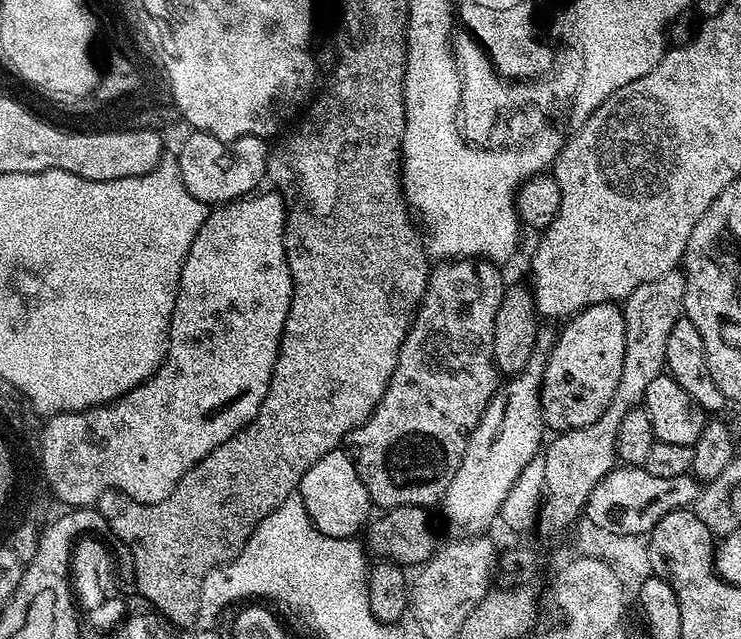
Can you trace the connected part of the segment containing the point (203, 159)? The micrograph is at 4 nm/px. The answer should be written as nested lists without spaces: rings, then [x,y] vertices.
[[[193,131],[179,145],[180,177],[204,204],[219,206],[255,193],[268,174],[270,144],[263,136],[243,136],[237,140],[219,140],[205,132]]]

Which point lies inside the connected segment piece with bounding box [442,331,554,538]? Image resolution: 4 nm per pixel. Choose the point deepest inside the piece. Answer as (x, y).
(508, 436)

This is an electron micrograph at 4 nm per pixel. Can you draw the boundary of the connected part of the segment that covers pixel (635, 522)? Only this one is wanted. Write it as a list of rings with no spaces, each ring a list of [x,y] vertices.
[[[624,464],[613,468],[599,480],[587,500],[584,516],[587,523],[604,532],[618,536],[646,536],[666,514],[691,507],[701,489],[701,483],[688,472],[675,478],[658,478],[645,467]]]

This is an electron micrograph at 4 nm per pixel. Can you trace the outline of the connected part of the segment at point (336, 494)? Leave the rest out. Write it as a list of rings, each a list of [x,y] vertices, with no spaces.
[[[344,450],[322,454],[322,458],[318,458],[306,474],[302,474],[298,491],[302,502],[306,502],[312,524],[330,538],[346,540],[355,537],[356,531],[360,527],[361,531],[369,523],[374,512],[370,494],[366,486],[362,486],[362,478],[358,478],[358,470],[351,456]]]

